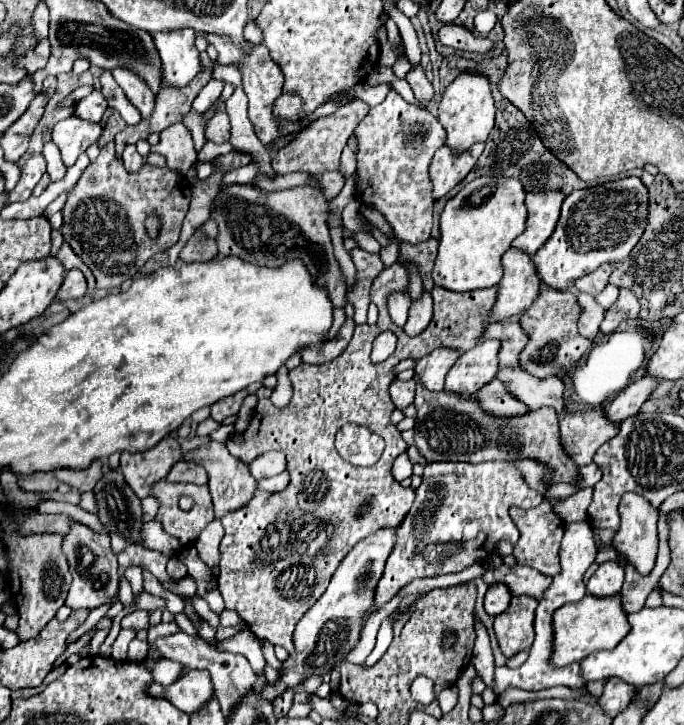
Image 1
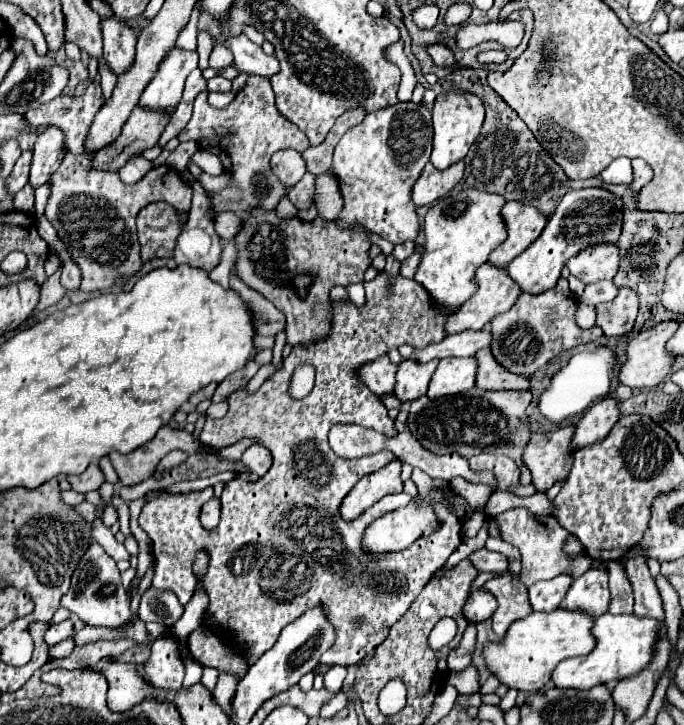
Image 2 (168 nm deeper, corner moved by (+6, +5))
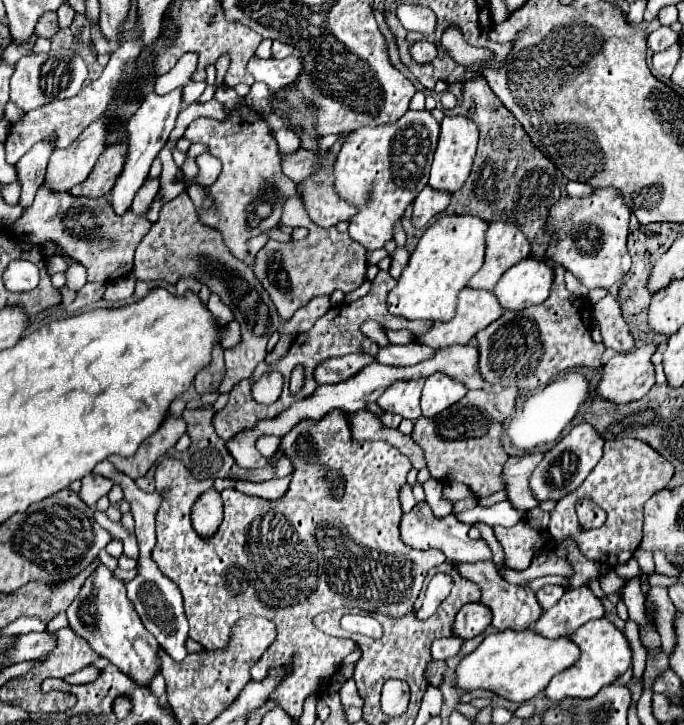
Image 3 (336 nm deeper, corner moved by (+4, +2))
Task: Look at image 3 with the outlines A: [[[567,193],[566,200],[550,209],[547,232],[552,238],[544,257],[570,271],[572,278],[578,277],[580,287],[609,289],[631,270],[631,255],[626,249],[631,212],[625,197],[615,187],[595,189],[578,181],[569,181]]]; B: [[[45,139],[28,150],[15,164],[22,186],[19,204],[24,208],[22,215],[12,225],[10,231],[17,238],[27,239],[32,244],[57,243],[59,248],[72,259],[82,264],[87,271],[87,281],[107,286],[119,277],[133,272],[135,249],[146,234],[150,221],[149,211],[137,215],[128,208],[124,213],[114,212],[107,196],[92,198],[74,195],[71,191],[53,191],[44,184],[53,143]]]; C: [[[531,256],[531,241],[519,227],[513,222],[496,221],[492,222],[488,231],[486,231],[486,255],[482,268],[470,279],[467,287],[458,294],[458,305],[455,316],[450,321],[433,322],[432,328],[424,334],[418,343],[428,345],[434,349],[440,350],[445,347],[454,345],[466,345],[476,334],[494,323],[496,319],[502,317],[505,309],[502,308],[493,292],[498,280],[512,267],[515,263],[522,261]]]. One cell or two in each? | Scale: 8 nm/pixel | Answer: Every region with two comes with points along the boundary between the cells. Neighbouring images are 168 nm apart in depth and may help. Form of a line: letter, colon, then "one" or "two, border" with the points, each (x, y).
A: two, border (595, 189), (592, 194), (580, 197), (569, 196)
B: two, border (43, 184), (35, 192), (31, 203), (24, 208)
C: two, border (467, 287), (486, 288), (492, 291)

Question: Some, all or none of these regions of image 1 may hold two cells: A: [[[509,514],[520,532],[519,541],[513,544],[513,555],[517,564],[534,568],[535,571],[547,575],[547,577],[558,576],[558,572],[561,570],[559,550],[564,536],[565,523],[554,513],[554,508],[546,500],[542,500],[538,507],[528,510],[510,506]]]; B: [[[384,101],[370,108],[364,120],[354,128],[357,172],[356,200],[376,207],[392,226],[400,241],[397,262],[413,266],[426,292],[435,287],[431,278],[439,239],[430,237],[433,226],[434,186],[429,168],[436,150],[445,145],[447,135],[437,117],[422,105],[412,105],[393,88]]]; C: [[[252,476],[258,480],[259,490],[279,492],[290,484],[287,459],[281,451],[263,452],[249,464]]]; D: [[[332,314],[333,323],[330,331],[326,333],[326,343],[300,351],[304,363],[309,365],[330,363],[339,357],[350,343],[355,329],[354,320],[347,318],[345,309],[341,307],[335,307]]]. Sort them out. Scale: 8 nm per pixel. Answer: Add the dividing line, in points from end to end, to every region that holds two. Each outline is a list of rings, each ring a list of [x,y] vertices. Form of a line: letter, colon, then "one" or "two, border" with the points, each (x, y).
A: one
B: two, border (429, 238), (417, 243), (400, 242)
C: two, border (286, 470), (272, 476), (258, 480)
D: two, border (346, 317), (337, 333), (326, 342)

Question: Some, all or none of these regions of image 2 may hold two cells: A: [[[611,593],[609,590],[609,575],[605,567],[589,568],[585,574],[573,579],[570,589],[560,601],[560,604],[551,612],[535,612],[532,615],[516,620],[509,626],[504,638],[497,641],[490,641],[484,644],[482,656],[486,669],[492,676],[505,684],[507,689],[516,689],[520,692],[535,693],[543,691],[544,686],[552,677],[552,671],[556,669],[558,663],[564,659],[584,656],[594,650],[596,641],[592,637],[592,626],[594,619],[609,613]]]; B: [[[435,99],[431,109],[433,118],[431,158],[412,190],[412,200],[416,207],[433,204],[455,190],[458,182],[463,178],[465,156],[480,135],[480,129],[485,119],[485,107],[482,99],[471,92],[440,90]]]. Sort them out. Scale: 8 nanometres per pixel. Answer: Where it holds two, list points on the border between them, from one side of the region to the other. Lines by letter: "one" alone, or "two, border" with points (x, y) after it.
A: two, border (557, 607), (571, 610), (579, 609), (595, 618)
B: two, border (428, 161), (440, 170), (457, 161), (462, 161)

